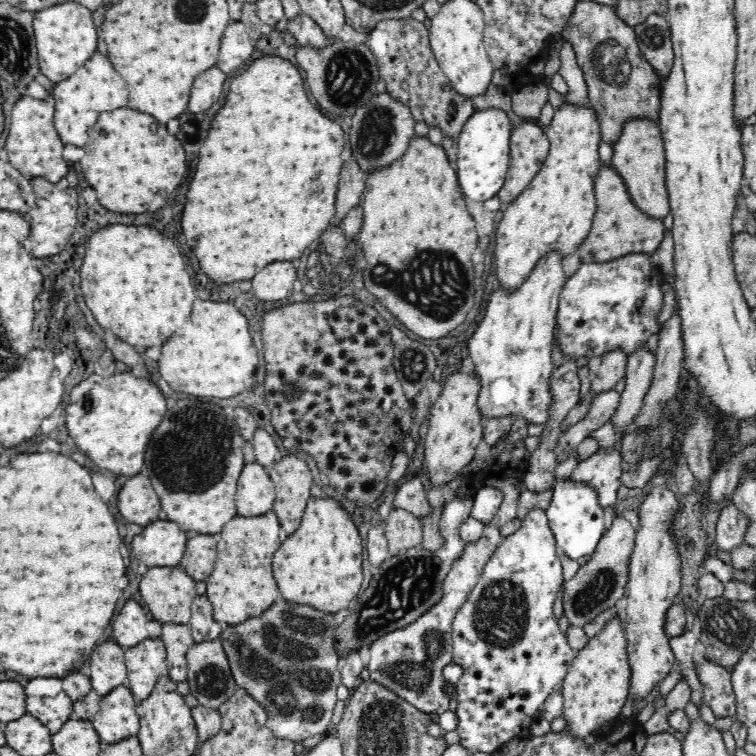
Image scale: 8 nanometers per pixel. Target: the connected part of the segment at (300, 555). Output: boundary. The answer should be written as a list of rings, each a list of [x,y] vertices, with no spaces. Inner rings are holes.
[[[325,494],[320,497],[310,496],[302,517],[302,524],[294,534],[284,537],[278,550],[274,552],[271,564],[273,577],[276,579],[280,598],[296,606],[308,606],[316,611],[336,615],[349,608],[351,600],[357,598],[362,584],[362,538],[358,528],[346,509],[333,498]]]

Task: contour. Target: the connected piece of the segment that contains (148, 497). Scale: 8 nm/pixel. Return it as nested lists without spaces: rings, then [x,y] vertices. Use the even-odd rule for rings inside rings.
[[[134,476],[118,492],[118,510],[132,524],[148,526],[158,520],[160,500],[146,476]]]

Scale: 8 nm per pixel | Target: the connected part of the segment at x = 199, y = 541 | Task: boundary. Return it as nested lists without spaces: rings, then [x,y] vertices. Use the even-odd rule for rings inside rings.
[[[200,533],[189,535],[186,544],[182,564],[180,566],[190,575],[193,580],[206,581],[214,570],[218,554],[218,537],[215,535],[203,535]]]

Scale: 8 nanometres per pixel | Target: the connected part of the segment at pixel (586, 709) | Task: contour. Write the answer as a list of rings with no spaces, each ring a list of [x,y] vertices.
[[[612,618],[602,632],[577,652],[562,686],[562,715],[577,740],[596,735],[605,723],[618,718],[629,696],[631,669],[627,653],[627,639],[623,622]]]

